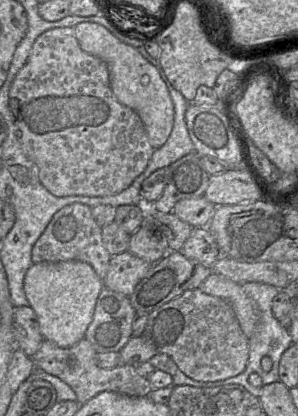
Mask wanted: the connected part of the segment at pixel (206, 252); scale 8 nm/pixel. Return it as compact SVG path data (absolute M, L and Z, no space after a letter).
M207 227L194 228L180 252L186 258L209 267L220 258L220 249Z

